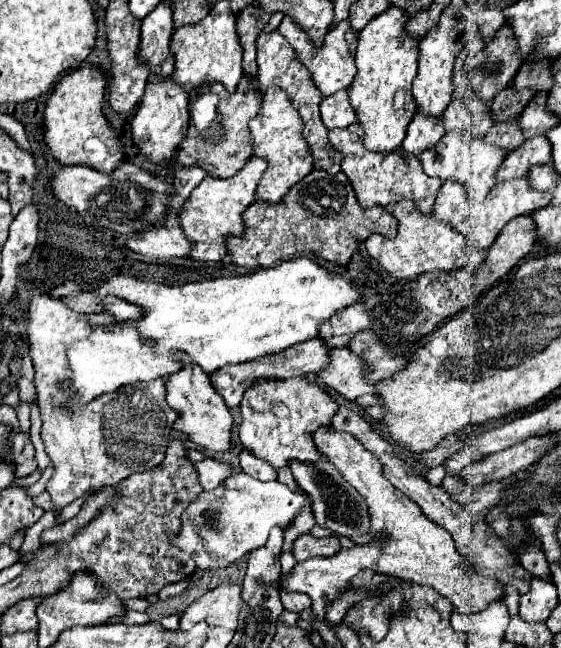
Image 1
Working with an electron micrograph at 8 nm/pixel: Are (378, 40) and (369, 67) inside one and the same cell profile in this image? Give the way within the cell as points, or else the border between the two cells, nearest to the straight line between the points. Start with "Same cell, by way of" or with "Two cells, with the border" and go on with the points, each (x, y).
Same cell, by way of (375, 54), (366, 67)

